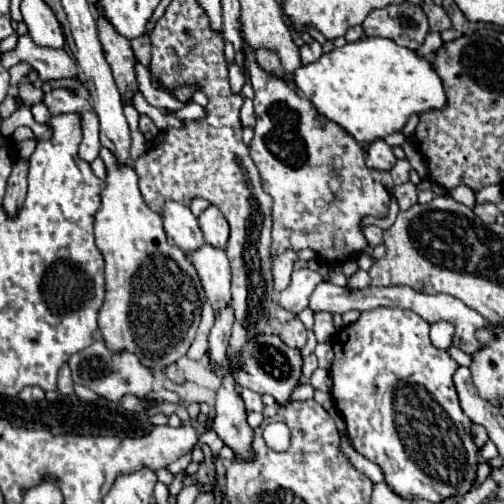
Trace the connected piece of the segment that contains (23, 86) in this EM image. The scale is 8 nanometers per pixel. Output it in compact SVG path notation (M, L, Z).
M19 82L19 98L21 100L25 100L25 104L27 106L33 106L33 104L37 104L37 102L41 102L41 98L43 98L43 92L39 90L39 88L35 88L33 84L29 84L29 82Z

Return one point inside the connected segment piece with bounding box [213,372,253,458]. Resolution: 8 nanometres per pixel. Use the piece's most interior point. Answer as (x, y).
(230, 424)

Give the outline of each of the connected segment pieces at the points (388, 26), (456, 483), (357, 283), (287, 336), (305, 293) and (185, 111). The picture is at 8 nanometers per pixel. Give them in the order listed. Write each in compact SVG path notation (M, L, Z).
M403 2L391 4L383 10L373 10L363 22L365 36L381 36L407 46L407 40L415 40L415 48L421 46L425 34L429 32L427 16L421 6Z
M375 308L361 312L357 322L341 328L337 342L341 352L335 352L331 366L331 394L335 408L343 414L353 448L375 462L383 470L387 486L407 500L425 498L441 502L447 496L469 492L477 472L479 448L471 440L471 420L463 414L451 380L459 364L431 344L429 324L411 310Z
M359 270L357 274L353 274L349 278L349 282L347 282L349 288L367 288L369 284L371 284L371 278L369 278L369 274L365 270Z
M295 318L283 326L281 340L291 348L303 348L307 342L307 328L303 326L303 322L299 318Z
M301 268L295 270L291 276L291 284L287 286L287 290L279 292L277 304L281 308L287 308L289 312L299 314L303 308L309 306L309 294L315 290L315 286L323 282L323 276L315 270L309 268Z
M187 104L179 110L173 110L173 116L181 118L181 120L197 120L197 118L205 116L205 110L199 104Z

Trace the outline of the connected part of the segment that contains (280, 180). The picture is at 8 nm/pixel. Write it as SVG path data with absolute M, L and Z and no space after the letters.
M243 42L243 46L245 46L245 60L247 60L247 70L249 70L249 76L251 76L251 84L253 84L253 90L255 90L255 98L253 98L253 104L255 104L255 114L257 114L257 124L255 124L255 138L253 138L253 142L251 142L251 146L249 146L249 150L251 150L251 158L253 158L253 162L255 162L255 166L257 166L257 170L259 170L259 174L261 174L261 178L263 178L263 190L273 198L273 256L277 256L277 254L283 254L285 250L303 250L303 248L311 248L325 264L345 264L345 262L351 260L351 258L355 258L357 256L357 252L361 252L365 246L367 246L367 242L365 242L365 236L363 236L363 232L359 230L359 220L361 220L361 216L375 216L375 218L385 218L387 216L387 212L389 212L389 192L387 192L387 188L383 186L383 182L381 182L381 172L377 172L377 170L371 170L371 168L367 168L365 164L361 164L362 159L354 160L353 155L363 155L365 151L362 146L351 136L351 134L347 134L341 126L337 126L337 124L333 124L333 122L329 122L325 116L321 116L313 106L311 106L311 102L307 100L307 98L303 98L303 96L299 96L297 94L297 90L295 88L291 88L283 78L279 78L279 76L275 76L275 74L269 74L267 70L263 70L259 64L257 64L257 60L255 60L255 52L249 48L249 44L247 42Z

